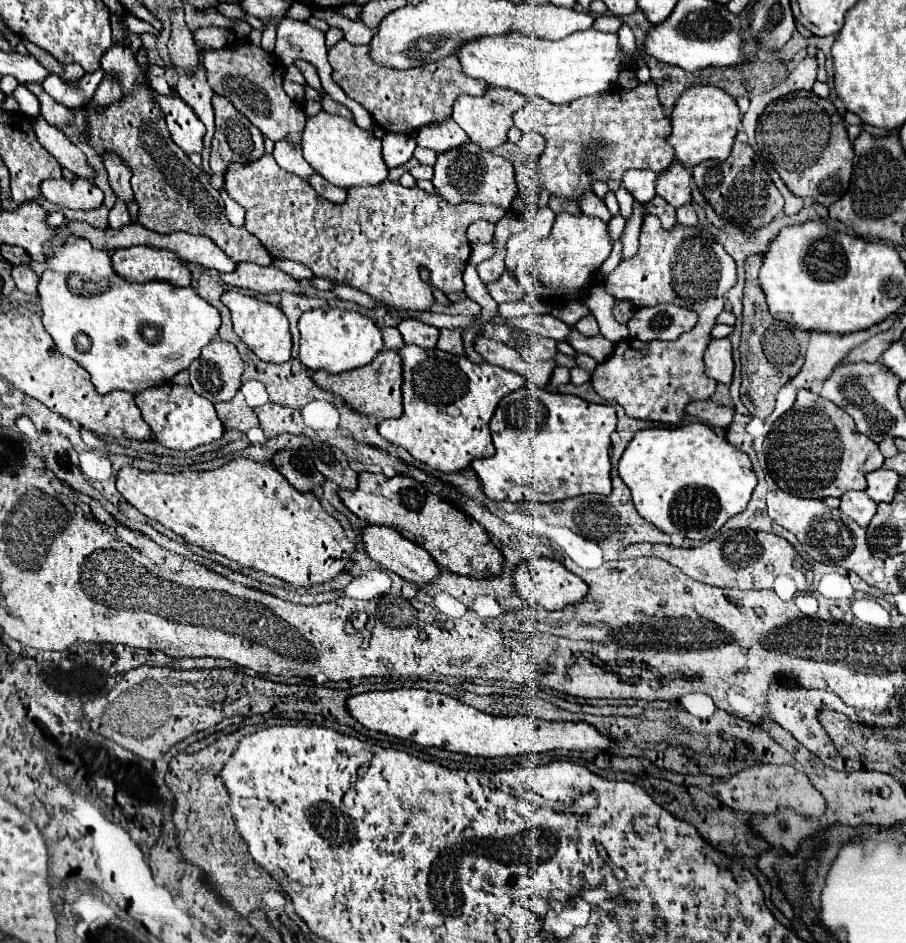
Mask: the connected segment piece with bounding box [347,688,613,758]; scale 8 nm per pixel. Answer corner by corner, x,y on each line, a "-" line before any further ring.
389,690
365,692
347,700
347,708
365,728
413,740
421,746
437,746
469,756
517,756
547,750
595,750
613,752
613,738
601,734
587,722
545,722
533,716
489,716
451,696
427,690

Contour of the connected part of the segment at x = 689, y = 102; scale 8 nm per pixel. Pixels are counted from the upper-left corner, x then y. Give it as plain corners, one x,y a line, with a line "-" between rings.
695,86
685,90
671,114
673,130
667,142
675,150
675,158
683,166
697,166
703,160
725,160
731,154
735,134
741,124
741,112
733,96
713,86

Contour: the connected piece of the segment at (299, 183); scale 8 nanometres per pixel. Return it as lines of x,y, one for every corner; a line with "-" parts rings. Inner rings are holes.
265,154
251,164
231,166
225,174
225,190
239,206
245,208
245,228
263,242
271,256
295,260
307,266
315,276
327,278
333,284
349,284
361,292
367,292
377,306
385,306
395,318
403,318
403,312
427,312
435,304
435,288
445,294
463,292
463,270
471,254
471,246
465,238
467,226
479,218
497,222
505,214
505,210
489,204
449,204
439,194
425,194
417,186
403,188
399,182
391,180
385,180
377,186
349,188
347,200
343,204
333,204
321,198
307,184
307,180
281,170
271,154
-
421,266
431,270
431,278
427,282
419,278

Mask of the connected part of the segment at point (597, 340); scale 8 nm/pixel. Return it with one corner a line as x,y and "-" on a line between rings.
573,328
573,334
571,334
571,338
569,338
569,344
571,344
577,352
587,354
587,356
595,358
597,362
605,362
605,358
609,358
609,354
611,354
613,348
615,348
615,344
609,342
609,340
605,340
603,336
591,336
591,338
587,338
587,336
583,336
581,332
577,332
575,328

